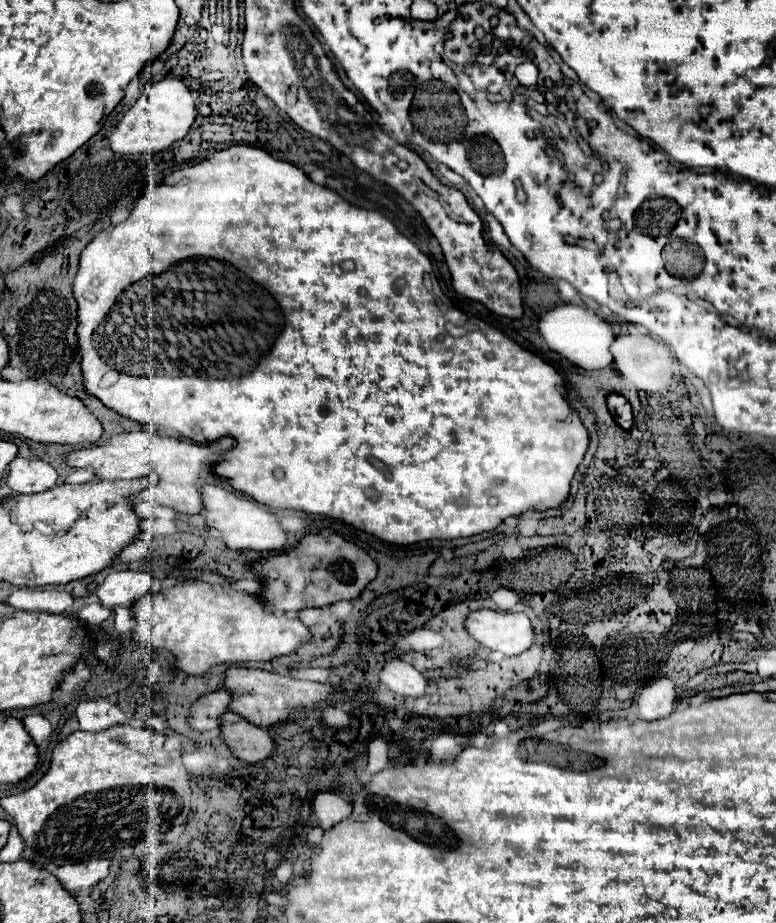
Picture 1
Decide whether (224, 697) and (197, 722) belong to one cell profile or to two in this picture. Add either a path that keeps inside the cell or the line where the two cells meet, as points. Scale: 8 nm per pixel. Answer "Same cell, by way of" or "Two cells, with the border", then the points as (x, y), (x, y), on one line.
Same cell, by way of (200, 716)

